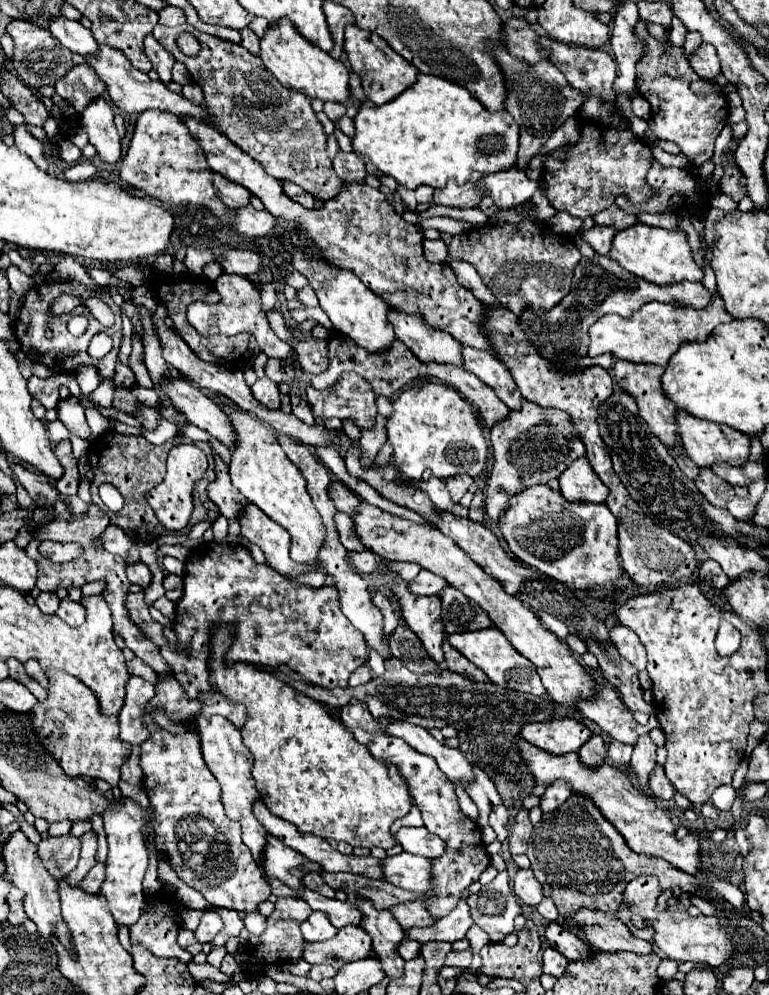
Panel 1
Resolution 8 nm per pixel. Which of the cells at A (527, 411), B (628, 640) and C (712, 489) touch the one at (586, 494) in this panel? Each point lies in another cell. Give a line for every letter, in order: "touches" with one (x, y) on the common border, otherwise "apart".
A: touches (570, 465)
B: apart
C: apart

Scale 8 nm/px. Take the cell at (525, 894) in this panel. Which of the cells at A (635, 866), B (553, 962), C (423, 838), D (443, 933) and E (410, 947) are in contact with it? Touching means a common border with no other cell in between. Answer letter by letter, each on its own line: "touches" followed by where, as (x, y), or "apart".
A: touches (538, 881)
B: apart
C: apart
D: apart
E: apart

